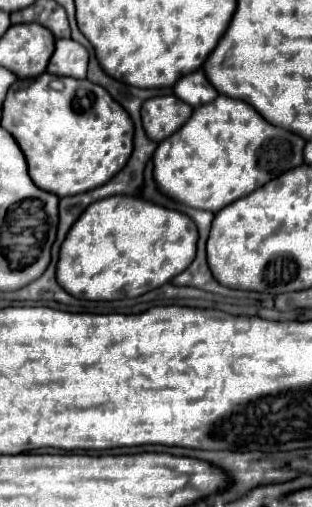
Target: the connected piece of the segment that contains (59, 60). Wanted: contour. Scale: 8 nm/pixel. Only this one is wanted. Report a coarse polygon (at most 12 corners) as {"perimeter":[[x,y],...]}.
{"perimeter":[[57,40],[47,72],[85,78],[87,50],[75,40]]}

